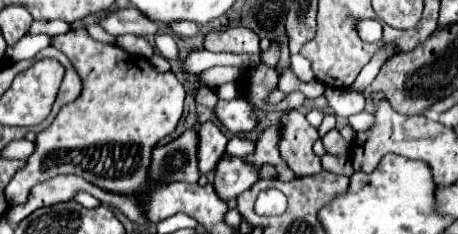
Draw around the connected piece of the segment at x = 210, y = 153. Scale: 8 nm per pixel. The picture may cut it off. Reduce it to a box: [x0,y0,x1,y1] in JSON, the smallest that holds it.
[198,121,226,173]

